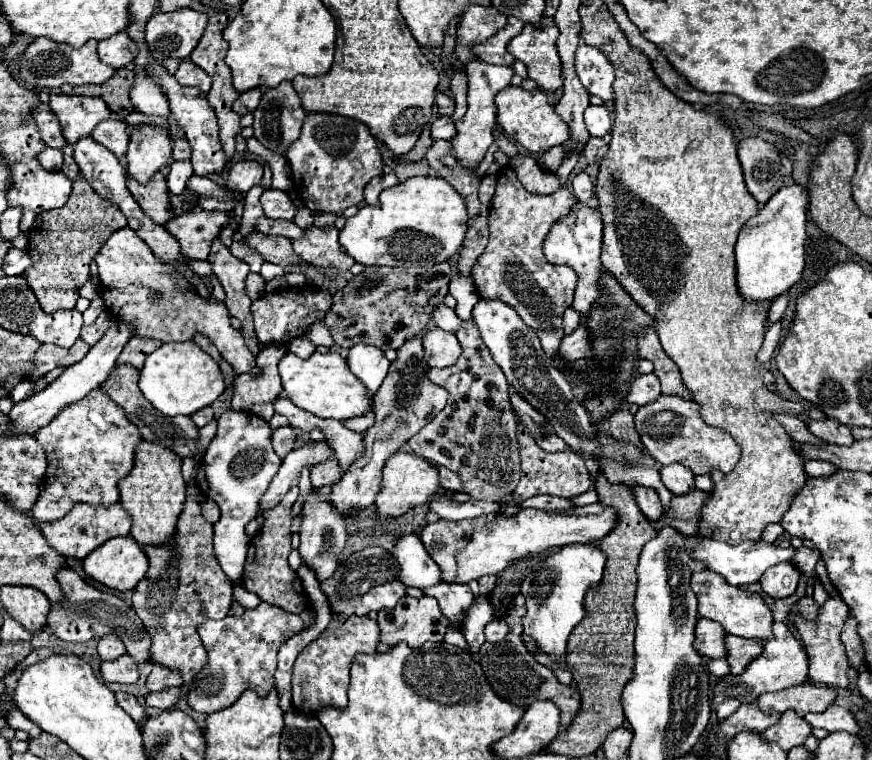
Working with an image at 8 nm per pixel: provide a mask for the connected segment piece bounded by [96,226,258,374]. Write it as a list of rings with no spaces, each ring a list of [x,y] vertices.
[[[132,228],[116,230],[96,254],[98,278],[102,282],[102,300],[110,314],[118,320],[132,324],[134,336],[152,338],[158,342],[186,342],[202,334],[212,340],[220,350],[222,358],[234,368],[236,374],[252,372],[258,374],[254,356],[246,350],[244,338],[230,324],[230,314],[226,304],[220,300],[202,298],[194,286],[180,274],[172,272],[172,264],[160,262],[150,246],[136,236]]]

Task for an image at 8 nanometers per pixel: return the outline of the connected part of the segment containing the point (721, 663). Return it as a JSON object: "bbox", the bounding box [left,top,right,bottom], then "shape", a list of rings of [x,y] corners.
{"bbox":[706,658,730,678],"shape":[[[712,658],[712,660],[708,660],[706,668],[708,668],[710,674],[714,674],[714,676],[718,676],[718,678],[722,678],[722,676],[726,676],[726,674],[730,672],[730,670],[728,670],[728,662],[726,662],[724,658]]]}

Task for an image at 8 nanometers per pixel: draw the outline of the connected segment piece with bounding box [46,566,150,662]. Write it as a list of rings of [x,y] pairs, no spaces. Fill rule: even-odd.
[[[70,566],[60,568],[56,580],[62,588],[64,598],[60,602],[52,602],[50,612],[46,616],[46,626],[52,630],[56,638],[64,642],[86,642],[90,638],[102,638],[104,634],[110,632],[116,634],[126,644],[126,650],[132,658],[136,658],[138,662],[148,662],[150,636],[146,634],[142,620],[136,616],[136,612],[130,606],[126,606],[124,600],[86,584]]]

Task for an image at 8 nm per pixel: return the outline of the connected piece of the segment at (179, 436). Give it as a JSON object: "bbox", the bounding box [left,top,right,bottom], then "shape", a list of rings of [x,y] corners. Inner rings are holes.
{"bbox":[102,366,200,458],"shape":[[[118,366],[110,372],[110,378],[102,384],[102,388],[108,392],[108,396],[114,402],[118,402],[118,406],[122,406],[126,410],[130,422],[140,426],[144,440],[160,444],[160,446],[172,450],[174,454],[178,454],[180,458],[194,458],[198,454],[198,432],[200,432],[200,428],[192,422],[192,418],[170,418],[170,416],[158,414],[150,406],[150,402],[142,396],[142,392],[138,388],[138,378],[140,378],[140,374],[132,366]]]}

